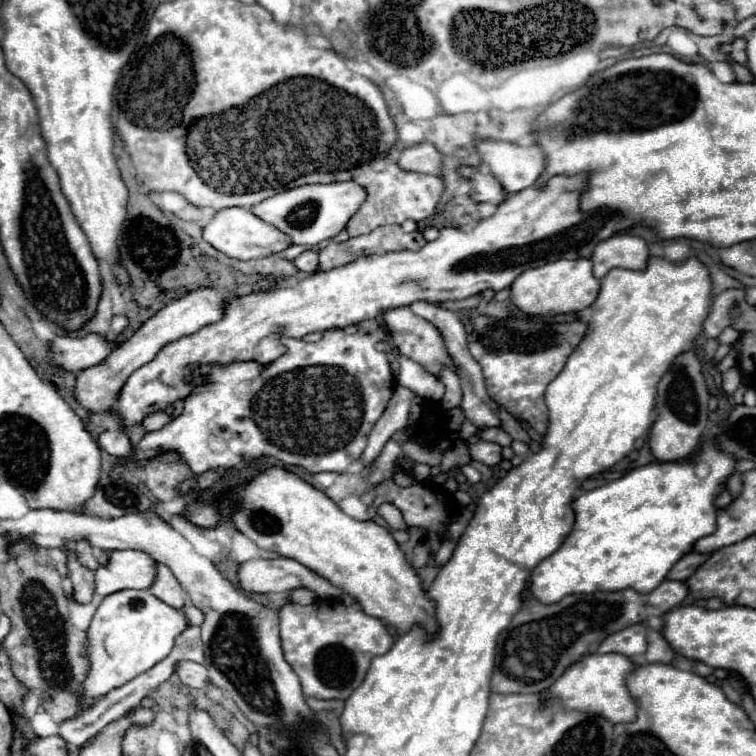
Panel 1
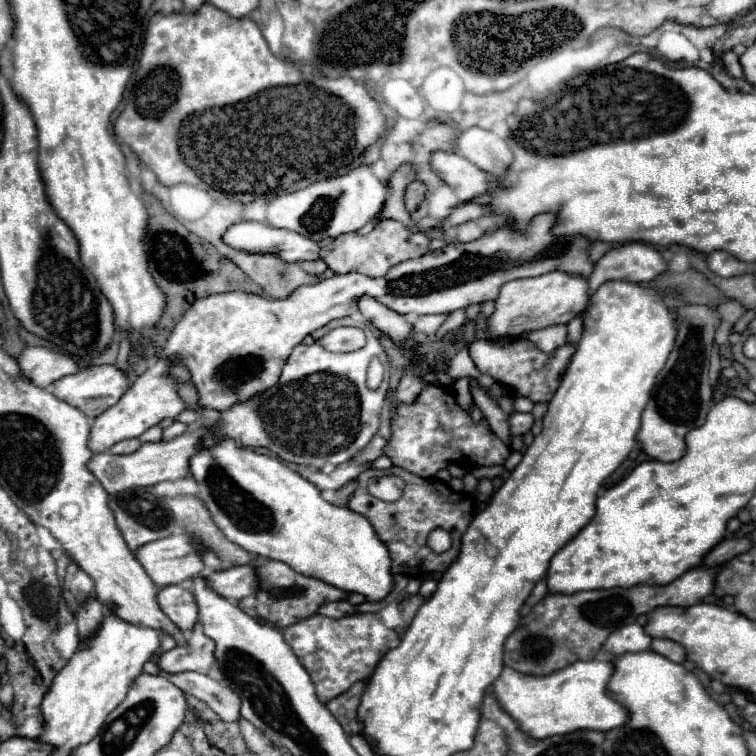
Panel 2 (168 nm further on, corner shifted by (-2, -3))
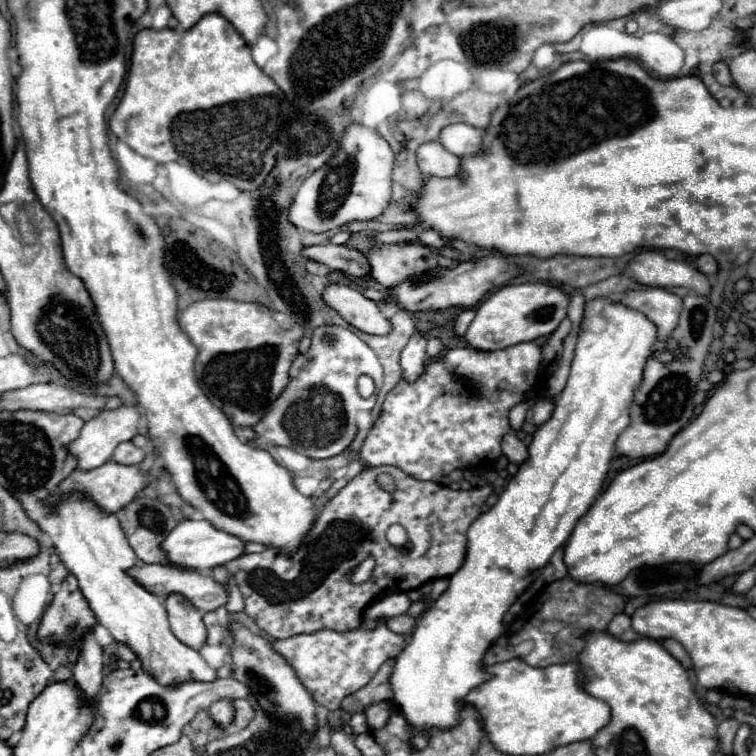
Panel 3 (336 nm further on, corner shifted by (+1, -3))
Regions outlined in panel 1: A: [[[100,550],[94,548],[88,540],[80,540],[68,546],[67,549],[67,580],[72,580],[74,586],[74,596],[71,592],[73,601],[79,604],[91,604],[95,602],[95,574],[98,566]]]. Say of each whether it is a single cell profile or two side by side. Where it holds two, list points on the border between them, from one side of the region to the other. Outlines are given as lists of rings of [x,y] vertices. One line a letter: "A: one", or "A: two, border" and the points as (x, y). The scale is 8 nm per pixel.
A: two, border (72, 545), (79, 561), (92, 570)

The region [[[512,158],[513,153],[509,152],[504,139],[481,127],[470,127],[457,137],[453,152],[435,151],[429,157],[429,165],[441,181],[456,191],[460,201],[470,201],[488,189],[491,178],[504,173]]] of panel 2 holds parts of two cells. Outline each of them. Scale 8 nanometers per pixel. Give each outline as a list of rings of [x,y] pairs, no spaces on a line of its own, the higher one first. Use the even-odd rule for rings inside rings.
[[[470,127],[462,131],[455,140],[453,152],[471,161],[492,179],[504,173],[513,158],[504,139],[481,127]]]
[[[435,151],[429,165],[436,176],[450,185],[460,201],[470,201],[485,192],[491,177],[456,152]]]

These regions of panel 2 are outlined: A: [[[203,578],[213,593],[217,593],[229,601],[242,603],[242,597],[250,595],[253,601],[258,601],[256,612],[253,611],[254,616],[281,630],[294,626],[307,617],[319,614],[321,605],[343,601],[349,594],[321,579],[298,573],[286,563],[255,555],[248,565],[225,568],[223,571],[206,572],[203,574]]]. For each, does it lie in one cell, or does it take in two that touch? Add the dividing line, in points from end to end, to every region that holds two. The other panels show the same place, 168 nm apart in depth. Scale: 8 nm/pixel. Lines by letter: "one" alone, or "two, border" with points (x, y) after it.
A: two, border (250, 563), (253, 565), (257, 577), (253, 597)

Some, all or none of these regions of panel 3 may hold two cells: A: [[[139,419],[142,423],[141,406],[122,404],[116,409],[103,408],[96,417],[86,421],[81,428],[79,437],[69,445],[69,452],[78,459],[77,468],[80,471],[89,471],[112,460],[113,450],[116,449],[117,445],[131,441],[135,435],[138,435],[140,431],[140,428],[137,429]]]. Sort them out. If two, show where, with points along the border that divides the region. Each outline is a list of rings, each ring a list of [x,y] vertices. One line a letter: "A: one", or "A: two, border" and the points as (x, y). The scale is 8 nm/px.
A: one

